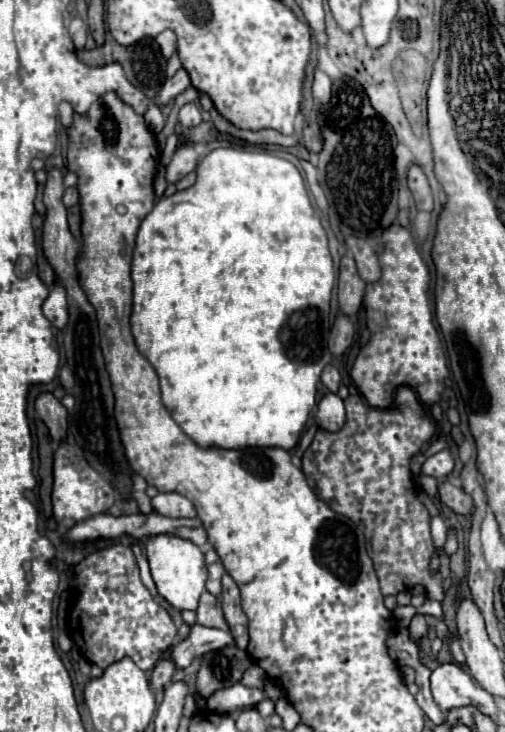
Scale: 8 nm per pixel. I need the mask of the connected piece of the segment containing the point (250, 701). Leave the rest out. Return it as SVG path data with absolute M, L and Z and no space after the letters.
M234 684L232 688L222 688L220 692L214 692L206 698L206 710L220 712L220 714L232 714L236 710L252 708L260 700L264 700L268 694L266 690L254 690L246 688L244 684Z

